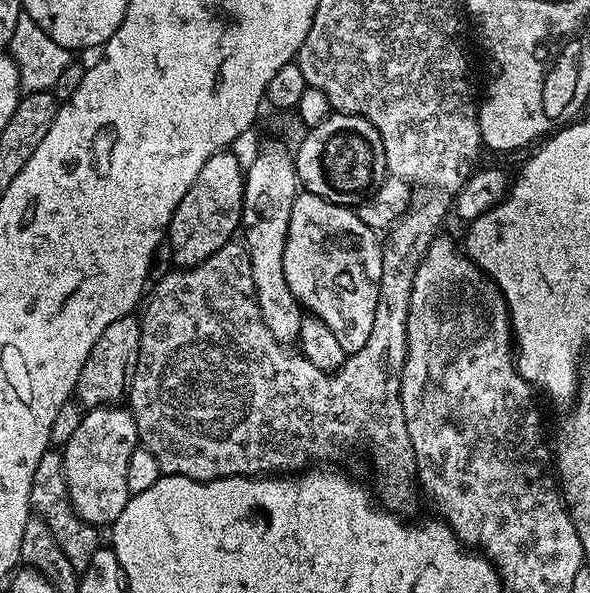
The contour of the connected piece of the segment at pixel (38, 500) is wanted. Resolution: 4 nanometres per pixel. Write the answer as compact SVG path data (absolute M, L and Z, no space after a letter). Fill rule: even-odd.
M48 450L40 458L40 463L36 466L36 474L32 474L30 507L33 515L40 517L48 526L48 530L52 530L52 538L56 542L56 546L60 546L60 550L64 554L64 558L68 558L68 562L72 562L75 566L85 566L92 558L92 554L96 554L96 550L100 546L99 529L79 518L72 506L64 478L61 451Z

